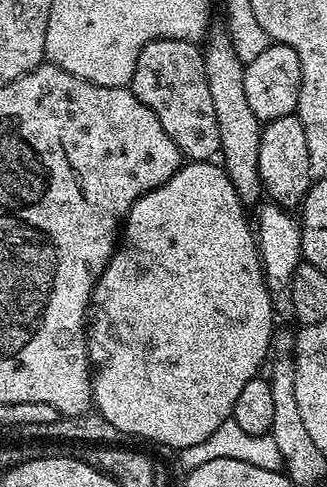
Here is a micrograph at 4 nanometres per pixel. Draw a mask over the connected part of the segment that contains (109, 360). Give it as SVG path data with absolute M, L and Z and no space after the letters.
M195 161L182 164L181 170L167 183L147 191L129 208L123 222L123 236L113 251L113 257L97 280L93 296L89 302L87 314L87 340L89 343L89 363L93 379L93 405L101 412L101 417L113 429L121 433L130 433L133 437L142 437L145 441L158 441L161 445L170 445L174 451L203 443L215 427L219 427L232 418L235 399L239 399L246 383L262 372L261 364L269 353L269 345L274 344L274 309L269 294L265 272L262 269L261 255L254 226L245 218L246 202L239 199L231 179L224 168L213 161Z

